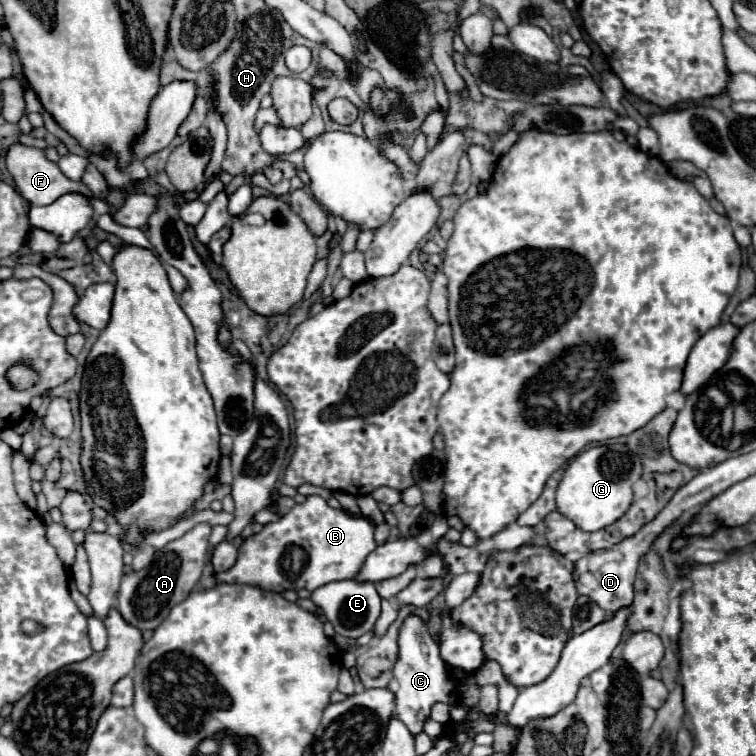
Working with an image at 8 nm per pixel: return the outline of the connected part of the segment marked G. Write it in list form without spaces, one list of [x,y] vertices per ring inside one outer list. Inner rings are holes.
[[[598,445],[576,455],[556,489],[556,509],[582,531],[598,531],[620,519],[632,503],[632,483],[640,479],[642,463],[626,445]]]

